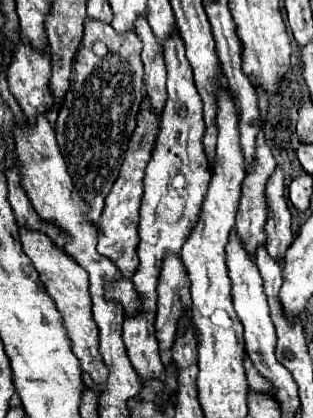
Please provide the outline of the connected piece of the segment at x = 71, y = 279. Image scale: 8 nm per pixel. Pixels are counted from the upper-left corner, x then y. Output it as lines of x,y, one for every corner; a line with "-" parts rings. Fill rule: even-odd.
21,229
19,237
23,243
23,251
33,261
41,281
45,283
47,293
53,297
57,309
63,313
63,325
65,325
69,339
73,343
73,353
81,361
81,369
91,377
91,381
95,385
105,387
109,371
107,371
107,367
101,359
101,353
99,353
99,329
91,315
91,295
89,295
87,271
81,269
81,265
75,263
69,255
61,253
59,249
53,249
53,243
43,233
33,233
29,229

